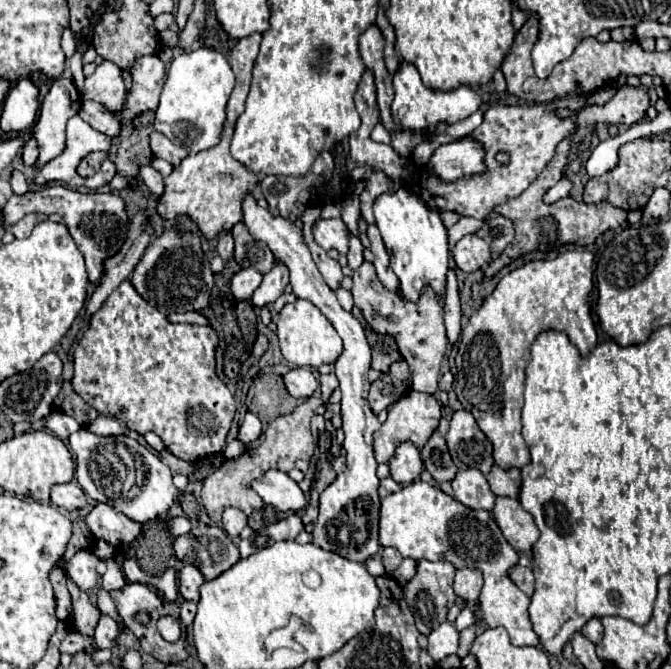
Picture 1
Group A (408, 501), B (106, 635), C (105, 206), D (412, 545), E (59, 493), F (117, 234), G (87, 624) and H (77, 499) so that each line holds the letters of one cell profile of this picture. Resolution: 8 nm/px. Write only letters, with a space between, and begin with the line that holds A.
A D
B
C F
E H
G

